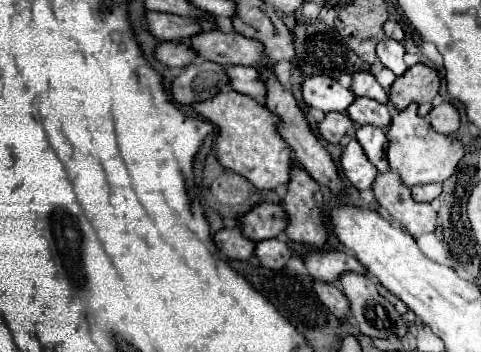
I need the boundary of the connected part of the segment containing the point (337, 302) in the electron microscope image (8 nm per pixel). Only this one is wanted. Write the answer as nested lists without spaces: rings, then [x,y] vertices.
[[[314,281],[314,291],[316,291],[318,299],[320,299],[338,319],[348,319],[348,317],[350,317],[348,299],[346,299],[346,295],[344,295],[336,285],[328,285],[328,283]]]

